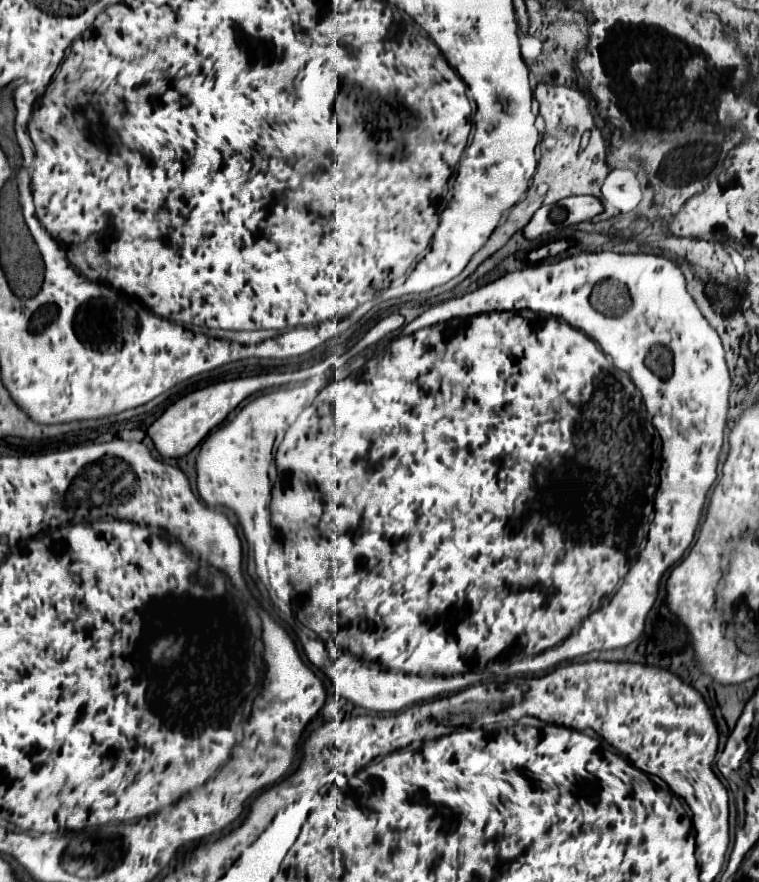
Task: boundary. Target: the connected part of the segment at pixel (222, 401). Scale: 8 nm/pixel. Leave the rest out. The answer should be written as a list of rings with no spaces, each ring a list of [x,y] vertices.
[[[296,371],[296,373],[268,373],[268,375],[258,375],[258,377],[244,377],[244,379],[234,379],[234,381],[224,381],[224,383],[214,383],[210,387],[198,389],[186,397],[182,397],[180,401],[176,401],[174,405],[170,405],[162,417],[158,417],[154,421],[154,425],[150,425],[148,435],[152,437],[156,449],[160,455],[164,457],[182,457],[186,453],[190,453],[194,447],[198,447],[204,437],[216,427],[220,425],[228,413],[238,407],[240,401],[244,401],[248,395],[268,389],[268,387],[280,387],[280,385],[288,385],[288,383],[296,383],[304,379],[306,371]]]

